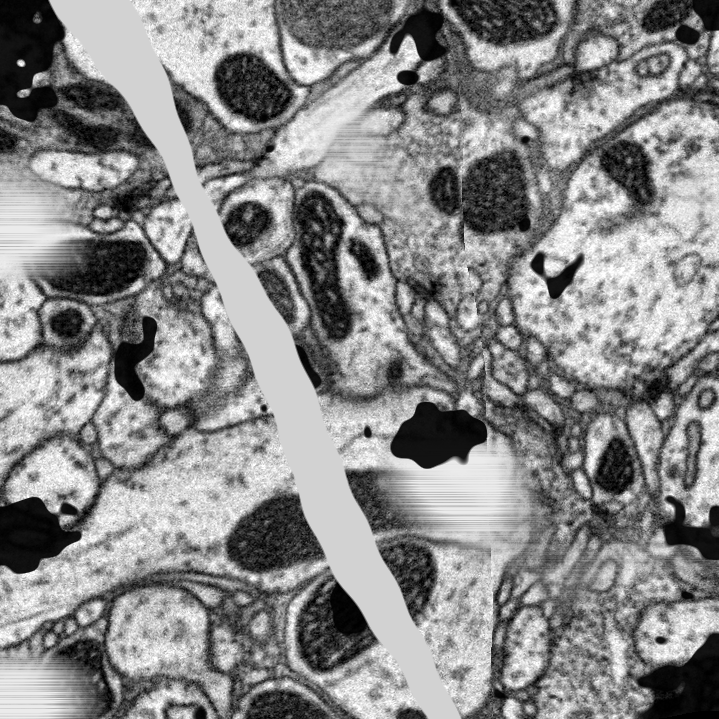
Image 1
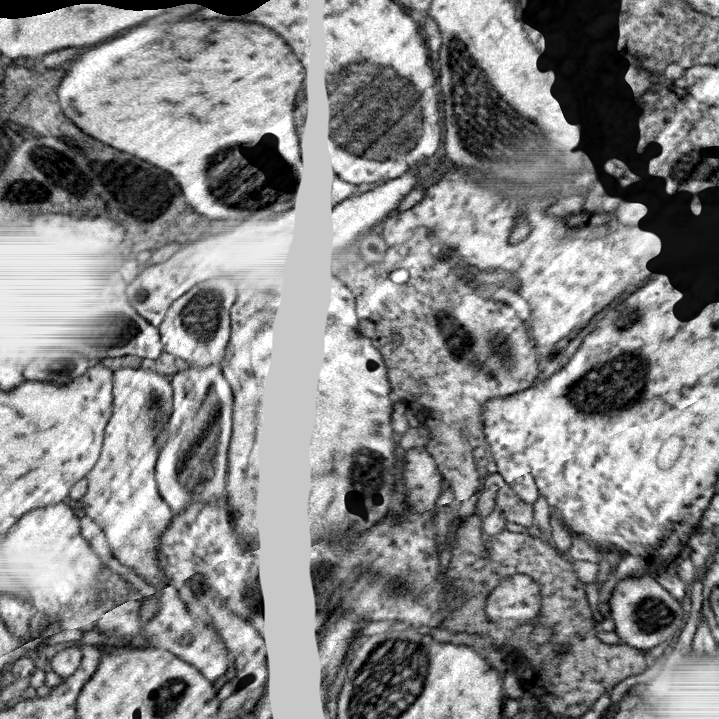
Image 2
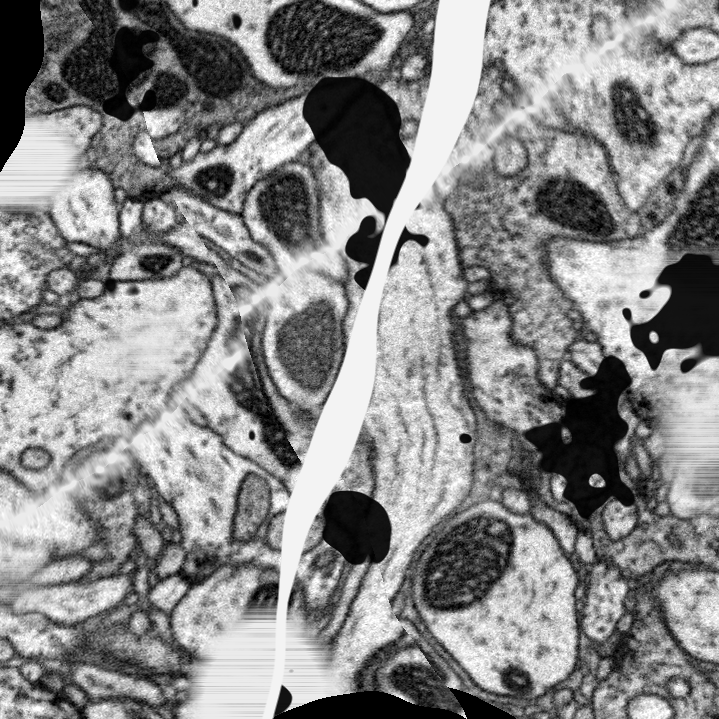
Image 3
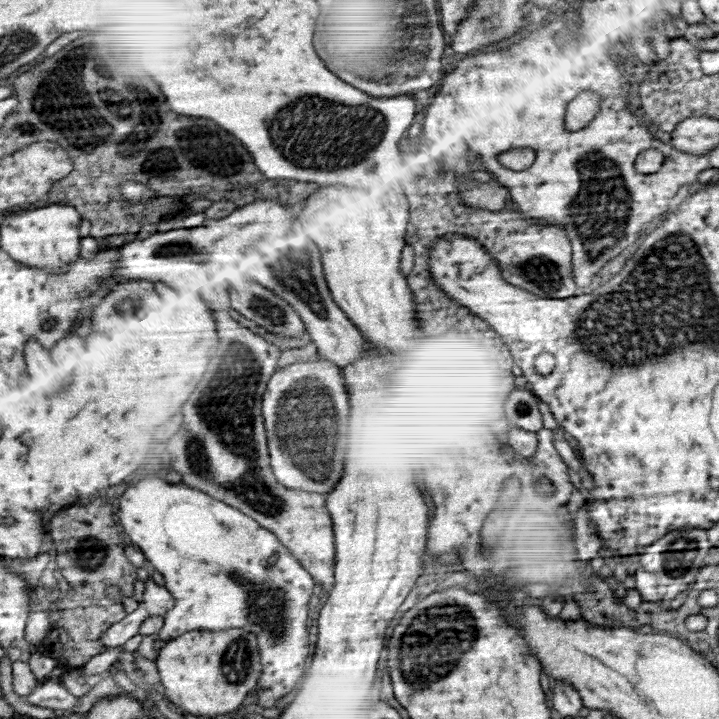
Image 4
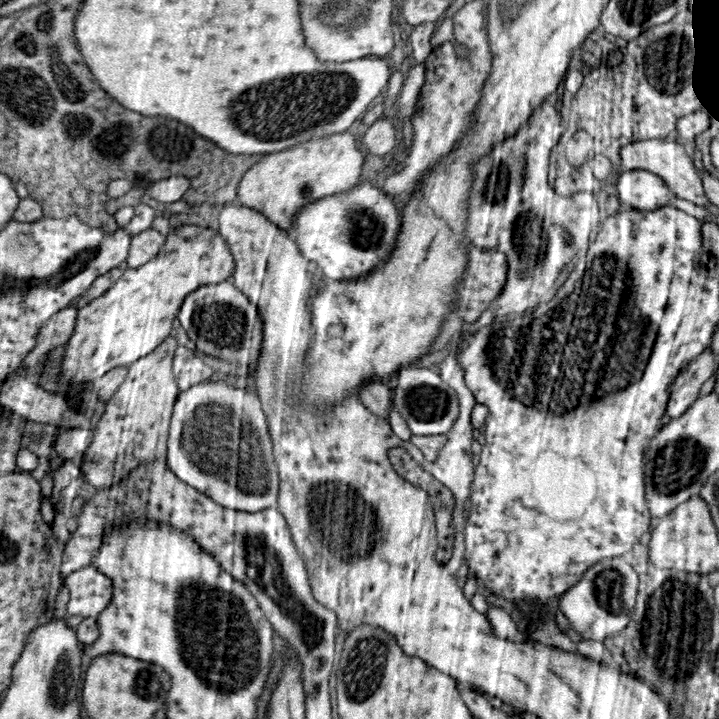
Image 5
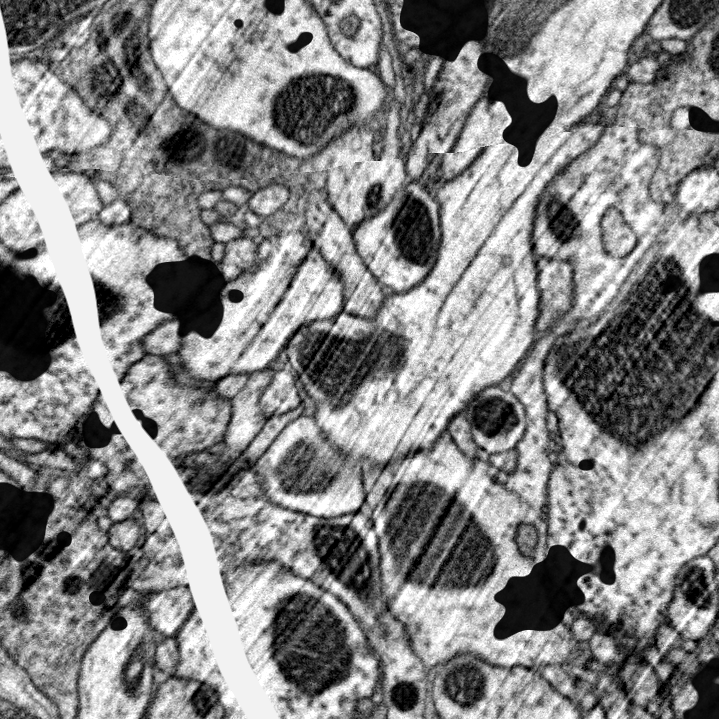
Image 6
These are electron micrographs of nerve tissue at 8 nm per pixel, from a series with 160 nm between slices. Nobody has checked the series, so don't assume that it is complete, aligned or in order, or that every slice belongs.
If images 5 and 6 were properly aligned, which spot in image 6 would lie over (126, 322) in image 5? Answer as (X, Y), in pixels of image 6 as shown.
(225, 343)

